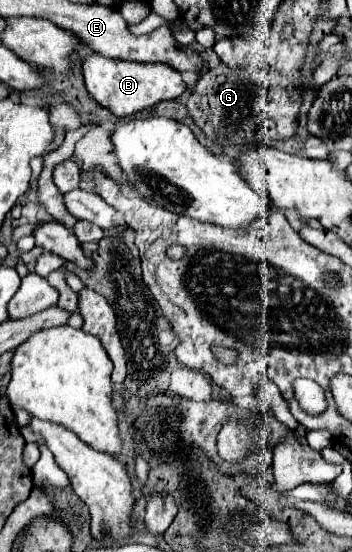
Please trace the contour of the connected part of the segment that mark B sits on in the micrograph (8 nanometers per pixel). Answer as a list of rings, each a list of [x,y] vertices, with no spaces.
[[[87,52],[81,58],[81,62],[83,62],[83,78],[87,92],[101,106],[109,108],[117,118],[141,112],[161,100],[179,98],[187,90],[187,84],[183,82],[181,74],[167,64],[139,64],[129,60],[113,60],[97,52]]]

